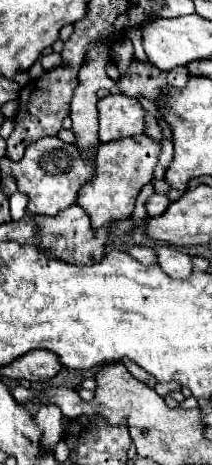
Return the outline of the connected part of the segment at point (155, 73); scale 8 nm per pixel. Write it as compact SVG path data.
M135 59L131 63L129 71L120 76L117 84L121 93L127 96L143 95L143 97L155 101L165 85L185 87L187 79L189 79L189 71L185 67L177 67L169 73L165 73L165 71L159 71L157 67L153 67L151 63L141 63Z

